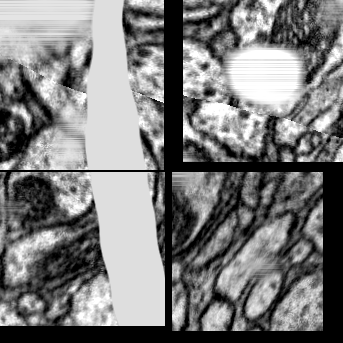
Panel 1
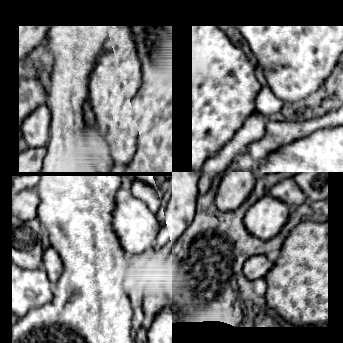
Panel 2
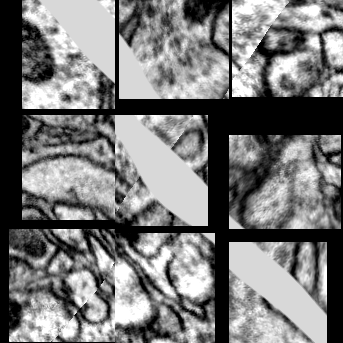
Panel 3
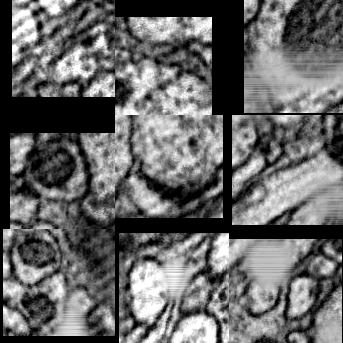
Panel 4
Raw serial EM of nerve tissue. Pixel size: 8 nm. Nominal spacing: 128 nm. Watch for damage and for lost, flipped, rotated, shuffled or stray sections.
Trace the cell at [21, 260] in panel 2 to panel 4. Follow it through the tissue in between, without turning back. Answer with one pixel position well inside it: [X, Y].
[35, 258]

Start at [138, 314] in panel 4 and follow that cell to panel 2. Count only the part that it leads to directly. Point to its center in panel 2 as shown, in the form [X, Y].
[138, 226]

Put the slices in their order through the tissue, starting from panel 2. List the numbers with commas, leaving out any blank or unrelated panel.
2, 3, 4, 1

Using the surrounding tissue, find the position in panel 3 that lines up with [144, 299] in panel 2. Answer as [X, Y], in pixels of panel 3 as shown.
[191, 335]

